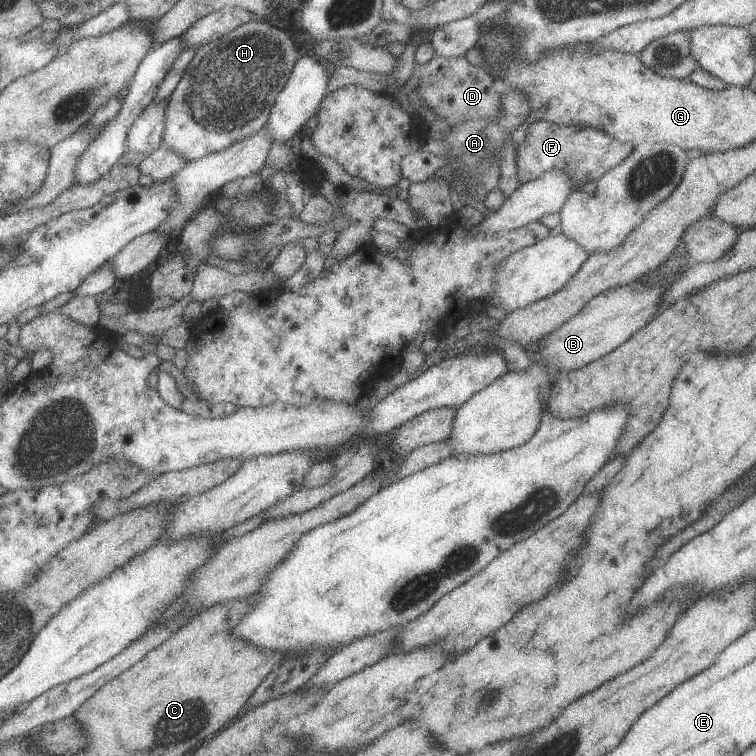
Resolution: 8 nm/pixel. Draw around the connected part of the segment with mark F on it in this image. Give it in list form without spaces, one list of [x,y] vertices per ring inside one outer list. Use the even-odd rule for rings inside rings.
[[[537,120],[527,127],[523,144],[517,145],[517,152],[515,152],[517,180],[523,184],[536,179],[548,170],[557,170],[567,172],[575,188],[588,187],[601,178],[606,170],[621,164],[633,148],[634,145],[630,142],[615,140],[612,136],[603,134],[601,130],[582,126],[559,126],[544,120]]]

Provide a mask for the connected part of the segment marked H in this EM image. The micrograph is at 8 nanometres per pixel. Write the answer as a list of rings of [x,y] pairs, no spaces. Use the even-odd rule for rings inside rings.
[[[258,19],[257,22],[253,20],[243,24],[231,34],[225,35],[225,38],[215,40],[213,44],[199,47],[185,76],[170,96],[163,146],[187,156],[187,160],[195,161],[259,133],[269,122],[277,99],[292,79],[302,52],[292,31],[277,28],[269,22],[258,22]]]

